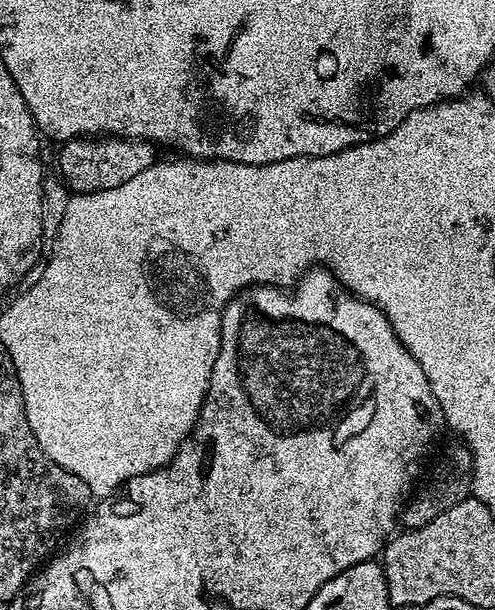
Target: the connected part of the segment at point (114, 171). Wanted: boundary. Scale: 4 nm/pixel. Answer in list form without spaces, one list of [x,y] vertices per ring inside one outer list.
[[[92,136],[74,138],[62,143],[59,150],[59,169],[57,174],[64,185],[77,194],[101,192],[105,188],[117,188],[133,176],[141,176],[145,168],[157,161],[157,150],[152,143],[142,138],[117,138],[114,136]]]

